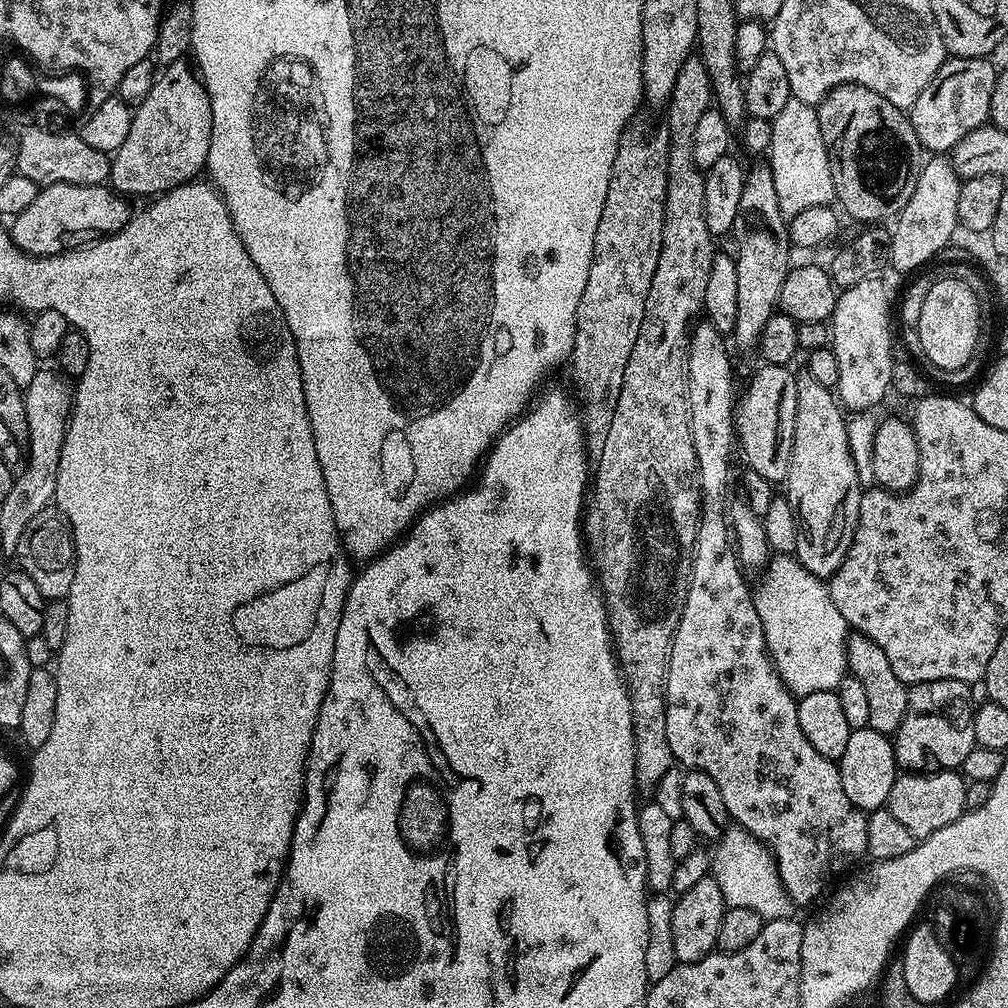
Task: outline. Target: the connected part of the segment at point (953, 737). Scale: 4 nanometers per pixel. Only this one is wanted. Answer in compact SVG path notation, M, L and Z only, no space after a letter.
M935 680L911 685L908 689L908 705L906 718L902 718L902 726L894 734L894 747L896 750L896 763L901 769L913 772L925 770L956 770L960 763L970 754L970 750L977 747L974 738L974 703L968 697L969 685L961 680Z

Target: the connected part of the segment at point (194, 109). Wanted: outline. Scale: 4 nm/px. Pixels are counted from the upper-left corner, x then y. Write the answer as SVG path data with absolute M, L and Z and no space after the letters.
M184 58L163 65L150 94L146 94L141 104L135 105L126 142L122 142L111 157L112 191L125 198L155 198L179 184L195 181L199 177L196 175L205 171L211 133L210 98L193 65Z

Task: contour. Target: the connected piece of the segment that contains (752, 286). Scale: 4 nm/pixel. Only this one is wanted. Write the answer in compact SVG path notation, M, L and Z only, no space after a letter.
M756 162L753 164L756 164L756 165L754 165L753 168L749 167L747 171L745 171L745 174L744 174L744 185L742 186L742 198L739 199L738 201L738 218L734 218L734 226L732 227L732 231L731 231L731 235L733 237L736 236L736 252L734 251L734 259L736 262L736 269L738 270L738 322L736 323L736 329L731 332L730 336L731 336L731 339L734 341L734 344L735 344L734 339L736 339L736 344L738 347L755 349L757 345L759 345L760 343L760 336L761 334L764 333L764 327L766 327L766 325L770 322L772 316L777 315L777 312L778 312L778 305L780 303L780 295L782 294L782 286L784 285L784 282L786 278L788 277L788 273L790 271L790 263L788 264L788 248L790 249L790 241L788 239L788 225L786 223L786 217L782 214L782 210L778 206L778 190L774 190L774 174L772 173L771 163Z

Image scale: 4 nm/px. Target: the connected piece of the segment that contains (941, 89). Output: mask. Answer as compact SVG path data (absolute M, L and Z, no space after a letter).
M954 56L945 59L944 64L934 74L934 78L918 94L918 102L914 102L910 109L910 119L914 126L914 134L918 134L918 142L921 149L927 150L932 154L948 154L952 149L966 138L974 130L985 127L990 120L990 98L994 95L994 82L996 81L997 65L992 65L993 61L988 58L962 58Z

